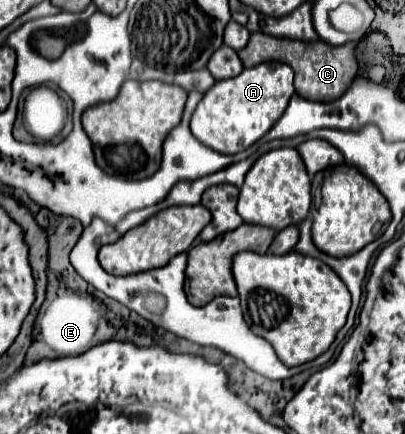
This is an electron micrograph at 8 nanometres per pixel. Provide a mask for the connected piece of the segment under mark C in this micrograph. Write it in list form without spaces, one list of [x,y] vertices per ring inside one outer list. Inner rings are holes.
[[[251,33],[249,43],[239,51],[239,57],[245,67],[255,67],[265,61],[281,61],[289,63],[295,71],[295,91],[297,95],[311,99],[311,101],[335,101],[345,93],[345,89],[353,83],[357,75],[357,59],[355,59],[355,45],[345,43],[341,47],[327,45],[323,41],[293,41],[293,39],[279,39],[265,33]]]

